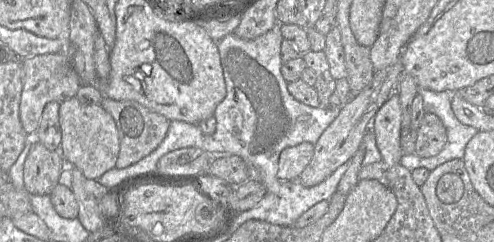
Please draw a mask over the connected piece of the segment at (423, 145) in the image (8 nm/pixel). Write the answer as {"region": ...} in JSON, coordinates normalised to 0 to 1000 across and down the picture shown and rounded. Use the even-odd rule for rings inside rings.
{"region":[[[862,463],[844,533],[838,632],[864,653],[885,640],[901,603],[905,541],[891,488]]]}

